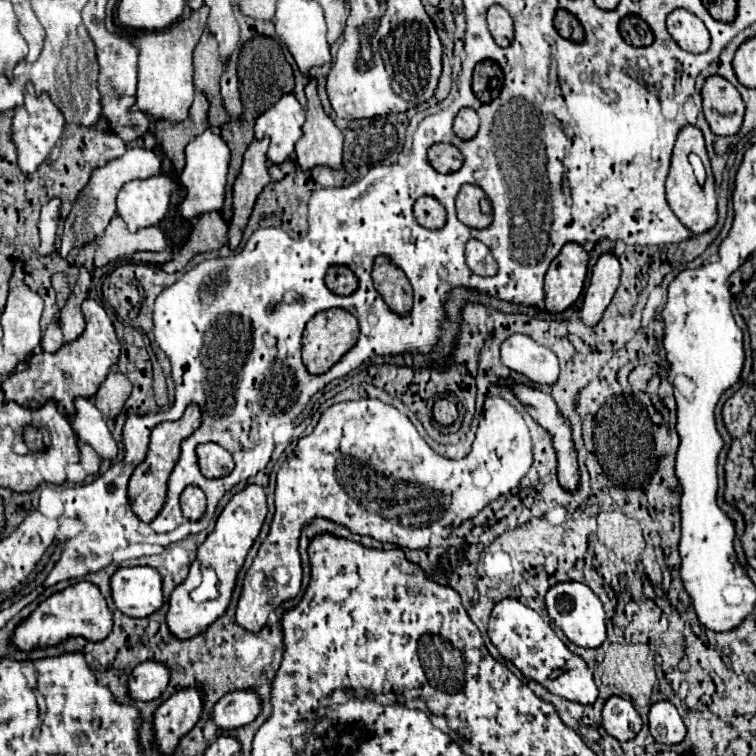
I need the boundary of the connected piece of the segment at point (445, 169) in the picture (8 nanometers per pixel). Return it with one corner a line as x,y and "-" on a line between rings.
434,144
428,150
428,160
430,160
432,168
442,174
456,172
462,166
462,154
452,144

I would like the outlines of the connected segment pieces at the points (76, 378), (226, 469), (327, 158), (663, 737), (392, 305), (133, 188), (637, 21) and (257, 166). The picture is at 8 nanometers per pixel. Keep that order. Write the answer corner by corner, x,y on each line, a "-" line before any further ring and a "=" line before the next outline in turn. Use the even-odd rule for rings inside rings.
88,298
82,304
82,312
86,318
86,330
82,336
74,342
64,344
58,352
40,352
34,354
28,362
28,366
22,372
10,374
2,382
2,392
6,400
12,400
24,408
40,408
48,400
54,400
58,404
58,410
62,416
72,418
74,416
74,406
72,402
82,396
82,398
92,398
96,396
100,384
106,380
106,374
112,364
118,362
118,352
120,352
120,342
116,338
112,320
104,312
102,306
98,306
92,298
=
214,442
200,444
196,448
196,454
198,466
206,478
222,478
234,470
232,454
=
314,78
306,84
306,98
308,98
308,112
306,122
302,126
304,134
296,144
296,162
302,170
314,168
318,164
340,168
344,134
324,112
=
656,702
650,708
650,734
662,744
680,744
686,736
684,720
670,702
=
378,256
374,262
372,272
374,286
382,300
388,304
388,308
400,316
408,316
412,310
412,286
406,278
406,274
390,264
388,258
=
164,174
146,178
146,180
132,180
118,194
118,216
128,224
130,232
136,232
148,226
156,226
166,216
168,206
170,206
170,196
176,188
178,188
176,182
=
626,16
620,22
620,30
622,30
620,32
622,38
632,46
650,46
654,42
654,34
650,26
638,16
=
254,140
246,154
244,154
244,164
240,170
240,176
234,182
234,216
230,222
230,250
236,250
240,240
242,240
242,232
248,224
248,218
252,214
252,208
256,204
258,194
264,190
264,186
270,184
270,174
268,174
268,158
266,158
266,150
268,150
268,140

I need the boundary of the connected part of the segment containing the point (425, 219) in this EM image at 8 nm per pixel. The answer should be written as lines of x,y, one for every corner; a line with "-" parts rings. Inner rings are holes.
422,196
414,204
414,218
420,226
428,230
438,230
438,228
444,228
446,224
446,210
436,198

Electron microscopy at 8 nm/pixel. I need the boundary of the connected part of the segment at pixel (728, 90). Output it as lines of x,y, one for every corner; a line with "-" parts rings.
710,76
702,88
704,116
716,136
738,134
744,120
744,102
738,90
722,76

